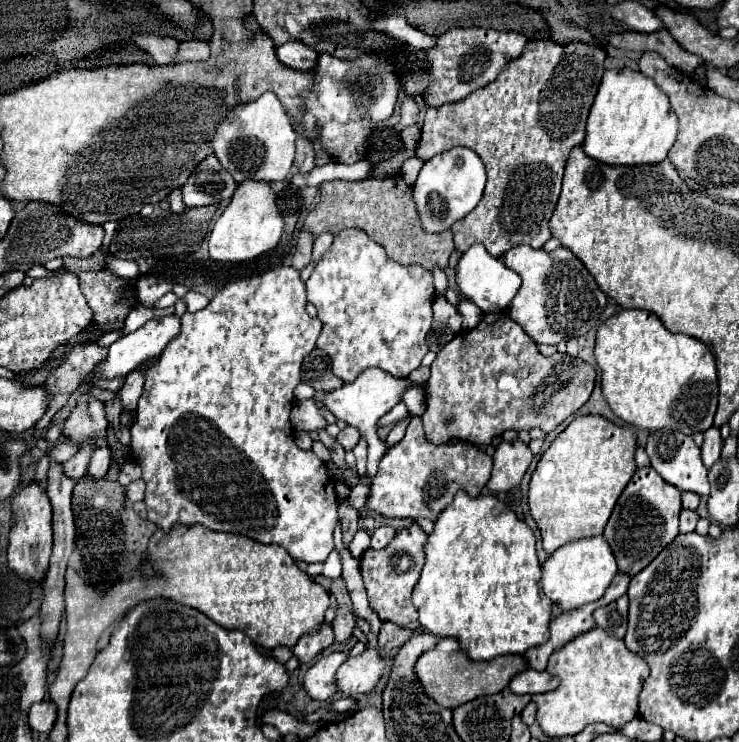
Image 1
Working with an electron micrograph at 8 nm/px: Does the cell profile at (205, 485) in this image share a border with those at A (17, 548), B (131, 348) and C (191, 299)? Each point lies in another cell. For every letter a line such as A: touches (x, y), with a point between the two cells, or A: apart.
A: apart
B: touches (174, 338)
C: touches (199, 309)

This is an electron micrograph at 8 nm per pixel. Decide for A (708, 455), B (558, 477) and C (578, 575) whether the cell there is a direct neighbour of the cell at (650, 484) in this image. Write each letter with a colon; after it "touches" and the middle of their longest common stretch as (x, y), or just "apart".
A: apart
B: touches (616, 501)
C: touches (612, 552)

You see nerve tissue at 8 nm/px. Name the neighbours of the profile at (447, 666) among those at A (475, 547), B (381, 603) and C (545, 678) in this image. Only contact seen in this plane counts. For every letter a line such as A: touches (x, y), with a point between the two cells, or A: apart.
A: touches (477, 659)
B: apart
C: touches (515, 675)

